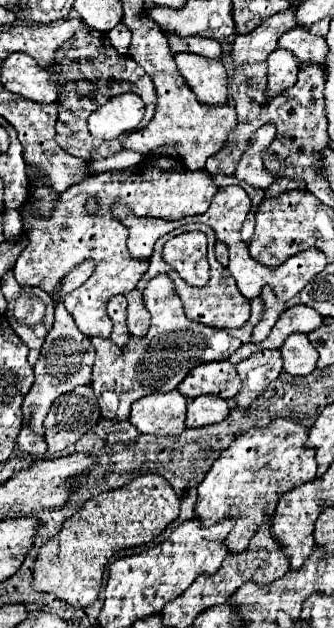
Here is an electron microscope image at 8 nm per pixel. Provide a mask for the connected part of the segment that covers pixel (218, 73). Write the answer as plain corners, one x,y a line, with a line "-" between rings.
175,54
175,62
201,104
227,104
229,74
219,60
209,60
197,54

